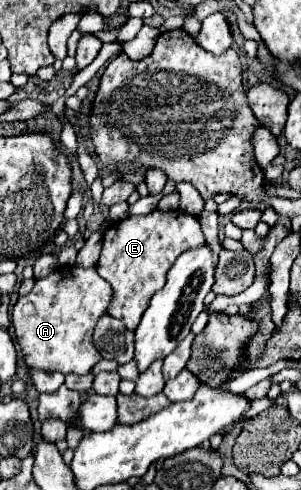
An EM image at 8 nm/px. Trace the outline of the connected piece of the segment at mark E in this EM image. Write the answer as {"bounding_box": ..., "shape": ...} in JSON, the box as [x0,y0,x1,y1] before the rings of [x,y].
{"bounding_box":[96,209,206,331],"shape":[[[180,209],[168,211],[168,213],[152,211],[148,215],[132,215],[132,217],[126,217],[126,219],[112,223],[104,233],[104,245],[102,245],[98,265],[96,265],[100,277],[106,279],[114,289],[114,299],[112,299],[112,307],[108,309],[108,315],[120,319],[130,331],[134,331],[140,323],[140,315],[148,307],[148,299],[164,285],[166,273],[172,267],[172,263],[176,261],[176,257],[188,249],[202,247],[204,243],[206,243],[206,239],[204,239],[204,233],[200,229],[198,217],[188,215],[186,211],[180,211]]]}

